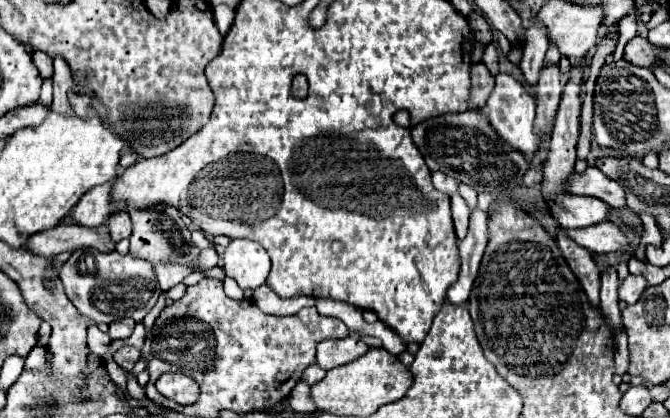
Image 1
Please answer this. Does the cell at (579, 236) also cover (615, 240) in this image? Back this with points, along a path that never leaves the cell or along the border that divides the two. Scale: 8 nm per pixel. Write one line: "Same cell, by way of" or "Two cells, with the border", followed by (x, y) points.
Same cell, by way of (597, 237)

